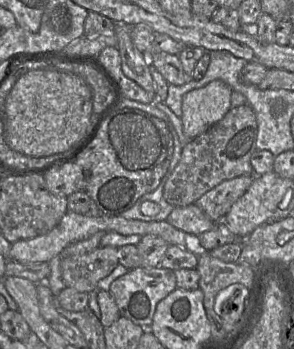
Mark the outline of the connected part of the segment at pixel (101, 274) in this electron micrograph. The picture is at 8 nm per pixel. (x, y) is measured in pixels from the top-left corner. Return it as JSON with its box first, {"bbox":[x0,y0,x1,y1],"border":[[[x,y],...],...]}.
{"bbox":[60,246,118,293],"border":[[[106,246],[83,255],[69,256],[61,261],[60,268],[66,287],[90,293],[118,264],[118,248]]]}

